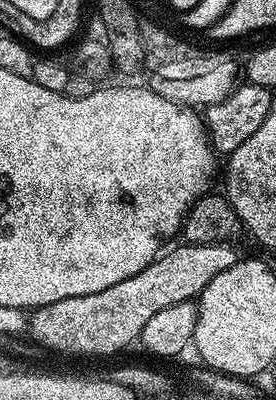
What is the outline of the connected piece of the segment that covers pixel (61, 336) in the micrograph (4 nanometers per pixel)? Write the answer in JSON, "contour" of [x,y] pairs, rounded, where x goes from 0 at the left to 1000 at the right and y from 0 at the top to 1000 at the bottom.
{"contour":[[[652,605],[627,630],[565,643],[529,675],[457,695],[355,735],[225,745],[225,755],[127,773],[109,790],[109,830],[159,870],[250,880],[261,890],[406,890],[504,853],[507,828],[601,765],[645,765],[663,750],[707,753],[804,675],[833,675],[877,648],[851,608],[685,610]]]}

